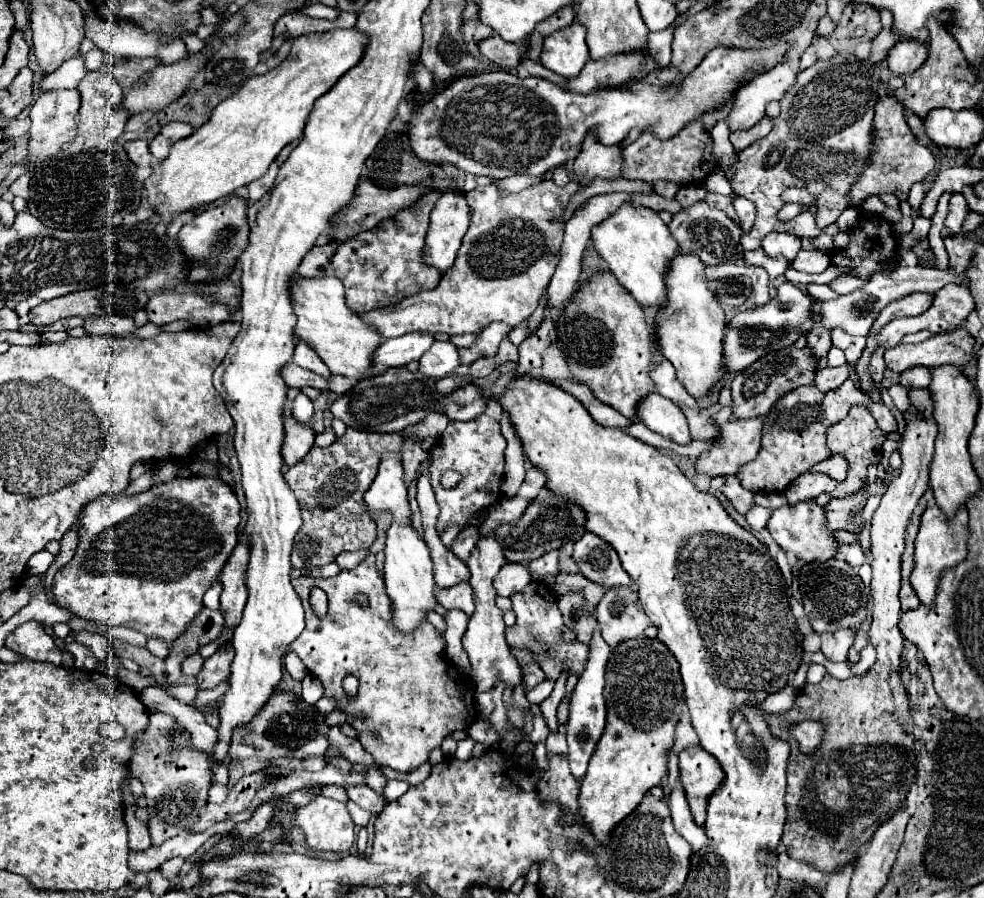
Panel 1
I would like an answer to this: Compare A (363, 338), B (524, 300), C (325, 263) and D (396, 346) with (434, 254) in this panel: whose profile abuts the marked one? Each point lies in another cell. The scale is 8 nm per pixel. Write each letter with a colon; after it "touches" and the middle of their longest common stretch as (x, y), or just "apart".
A: apart
B: touches (459, 247)
C: touches (424, 239)
D: apart

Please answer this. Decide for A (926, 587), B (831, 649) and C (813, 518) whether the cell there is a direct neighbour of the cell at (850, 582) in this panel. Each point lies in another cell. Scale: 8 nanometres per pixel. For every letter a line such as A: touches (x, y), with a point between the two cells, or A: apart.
A: apart
B: touches (838, 630)
C: touches (820, 561)

